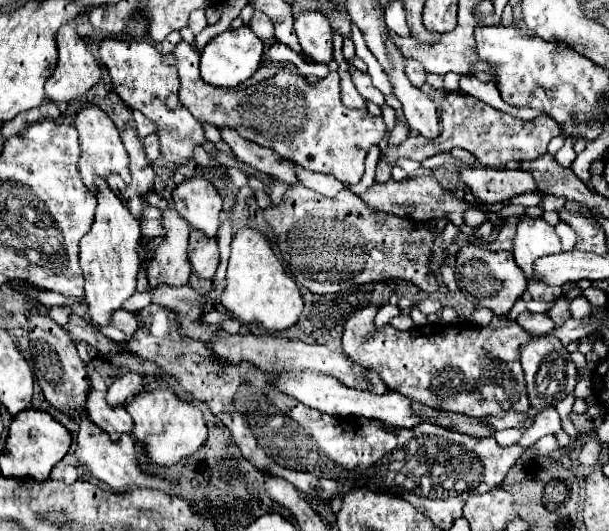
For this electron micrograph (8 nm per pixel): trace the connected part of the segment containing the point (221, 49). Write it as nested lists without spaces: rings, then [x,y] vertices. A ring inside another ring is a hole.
[[[249,27],[227,29],[225,33],[211,39],[207,47],[201,51],[201,77],[205,83],[215,87],[237,87],[257,71],[261,53],[263,43]]]

